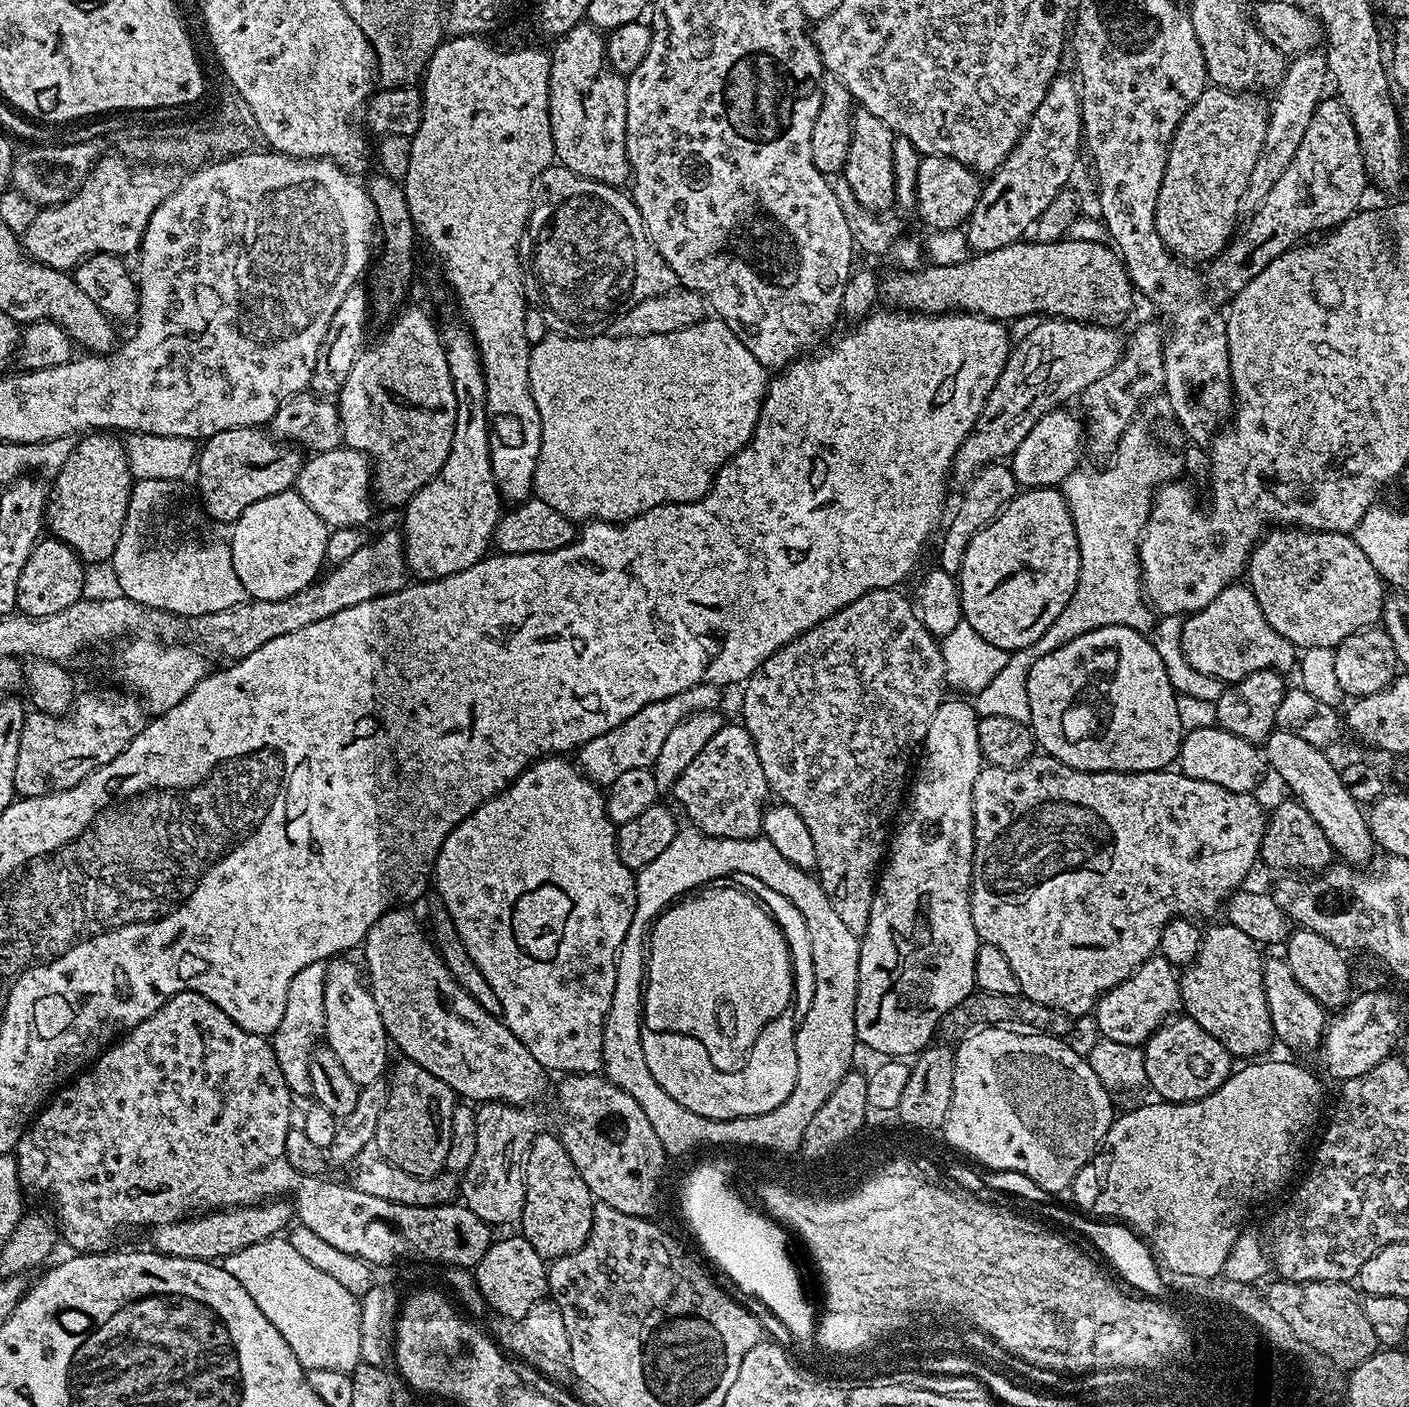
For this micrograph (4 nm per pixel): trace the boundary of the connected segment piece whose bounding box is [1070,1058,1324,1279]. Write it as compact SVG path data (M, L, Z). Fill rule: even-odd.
M1268 1059L1245 1063L1248 1064L1245 1068L1237 1067L1228 1080L1218 1090L1214 1090L1214 1094L1201 1100L1185 1104L1155 1102L1156 1104L1144 1104L1141 1108L1132 1108L1129 1112L1122 1113L1121 1116L1119 1113L1113 1119L1108 1133L1104 1135L1102 1147L1092 1159L1086 1162L1086 1166L1082 1166L1082 1170L1078 1170L1078 1174L1072 1180L1070 1195L1076 1199L1075 1207L1081 1213L1091 1214L1096 1218L1115 1218L1120 1223L1128 1225L1133 1232L1139 1233L1147 1241L1152 1252L1158 1257L1159 1263L1169 1273L1204 1279L1221 1275L1230 1250L1241 1232L1245 1231L1244 1219L1247 1218L1252 1204L1274 1195L1279 1188L1287 1186L1288 1179L1295 1174L1296 1167L1300 1164L1300 1151L1307 1146L1312 1131L1314 1131L1314 1136L1321 1123L1320 1103L1324 1100L1324 1088L1320 1085L1319 1078L1310 1069L1303 1068L1300 1064L1291 1064L1288 1060Z

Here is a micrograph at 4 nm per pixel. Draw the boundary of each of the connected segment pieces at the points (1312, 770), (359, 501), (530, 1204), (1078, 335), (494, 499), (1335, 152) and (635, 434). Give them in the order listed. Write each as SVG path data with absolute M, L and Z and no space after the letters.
M1283 730L1273 731L1266 741L1266 760L1271 771L1276 771L1284 779L1291 795L1310 810L1314 822L1322 826L1326 838L1332 843L1333 853L1341 861L1353 866L1364 866L1372 856L1374 841L1372 831L1368 829L1368 817L1365 809L1356 803L1356 799L1346 790L1340 777L1341 769L1328 761L1327 751L1302 742L1298 734Z
M347 446L318 452L309 457L309 460L307 457L301 463L294 483L294 490L302 502L306 502L306 506L310 506L310 510L314 510L314 514L318 514L318 518L322 518L329 529L364 526L372 516L373 504L370 499L370 481L374 472L368 457Z
M544 1131L533 1137L528 1152L524 1157L524 1202L523 1212L520 1215L518 1226L524 1240L530 1242L530 1246L537 1251L538 1255L551 1262L558 1257L573 1253L585 1244L589 1237L590 1226L593 1225L593 1210L596 1201L590 1194L586 1182L577 1168L570 1162L565 1147L562 1146L559 1137L555 1134L548 1134Z
M1045 318L1038 330L1015 341L982 414L956 452L951 475L971 478L988 464L1007 461L1043 415L1067 405L1067 400L1075 401L1090 382L1098 382L1124 352L1125 337L1116 331L1095 322Z
M445 327L442 339L456 391L454 438L440 472L413 494L402 508L404 558L409 573L421 581L461 572L483 560L493 543L496 523L502 515L502 497L496 489L488 449L490 417L484 405L486 386L480 352L467 327Z
M1322 99L1282 178L1274 182L1262 206L1247 217L1245 224L1248 225L1244 229L1241 227L1228 241L1228 247L1207 265L1207 283L1227 294L1241 292L1254 276L1262 274L1262 270L1274 262L1274 258L1299 241L1296 239L1300 232L1308 236L1315 228L1331 230L1346 222L1346 218L1356 216L1364 187L1369 184L1363 150L1359 146L1351 114L1339 99Z
M705 318L697 324L674 330L670 334L646 334L645 336L558 336L549 334L542 342L531 345L528 381L538 406L540 419L540 453L536 463L536 473L532 479L535 495L546 506L554 506L558 514L566 514L574 522L606 520L623 522L642 515L646 510L663 504L689 504L701 500L712 489L718 470L734 454L738 454L750 442L760 417L760 407L768 389L769 369L763 368L742 346L740 339L719 318Z

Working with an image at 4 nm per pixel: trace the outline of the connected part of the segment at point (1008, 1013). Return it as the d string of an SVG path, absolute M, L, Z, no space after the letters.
M973 990L966 998L962 998L962 1002L958 1002L958 1006L954 1006L942 1017L938 1032L948 1042L963 1040L977 1026L999 1026L1008 1028L1014 1034L1064 1038L1067 1037L1066 1034L1071 1030L1072 1024L1074 1024L1073 1017L1067 1016L1062 1010L1042 1006L1042 1002L1034 1002L1023 994L990 994Z

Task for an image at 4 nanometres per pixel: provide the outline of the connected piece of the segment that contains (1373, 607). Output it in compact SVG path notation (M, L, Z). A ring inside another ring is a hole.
M1299 526L1273 527L1261 536L1259 542L1256 543L1255 548L1253 548L1251 556L1248 558L1246 583L1248 587L1252 589L1254 598L1262 610L1262 614L1266 618L1266 622L1270 622L1270 626L1274 626L1274 630L1278 630L1284 638L1292 644L1295 644L1297 649L1300 650L1312 647L1328 647L1335 649L1343 642L1343 640L1350 638L1350 634L1361 632L1364 628L1371 628L1379 625L1384 614L1386 585L1384 581L1380 579L1378 570L1374 570L1374 566L1370 566L1370 558L1366 558L1366 554L1362 554L1362 550L1358 550L1356 541L1346 532L1314 532Z

